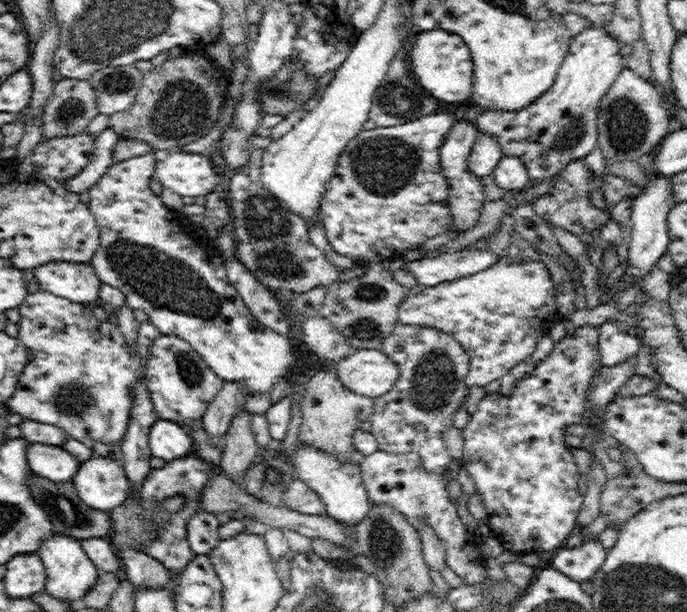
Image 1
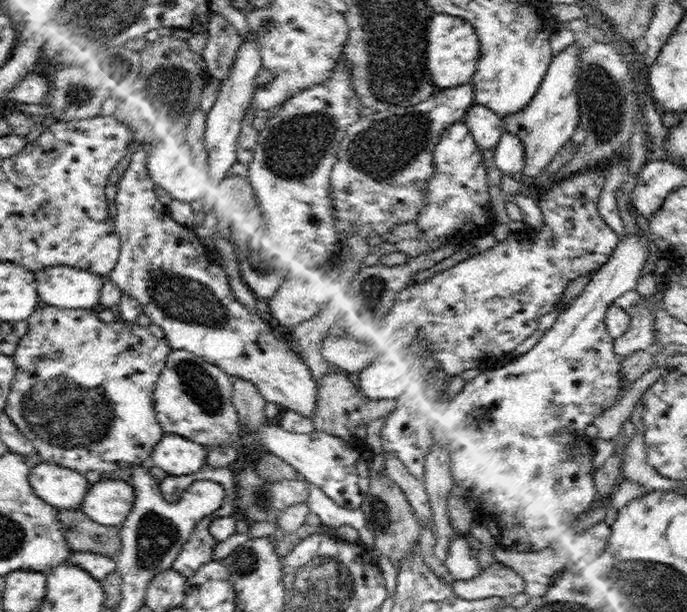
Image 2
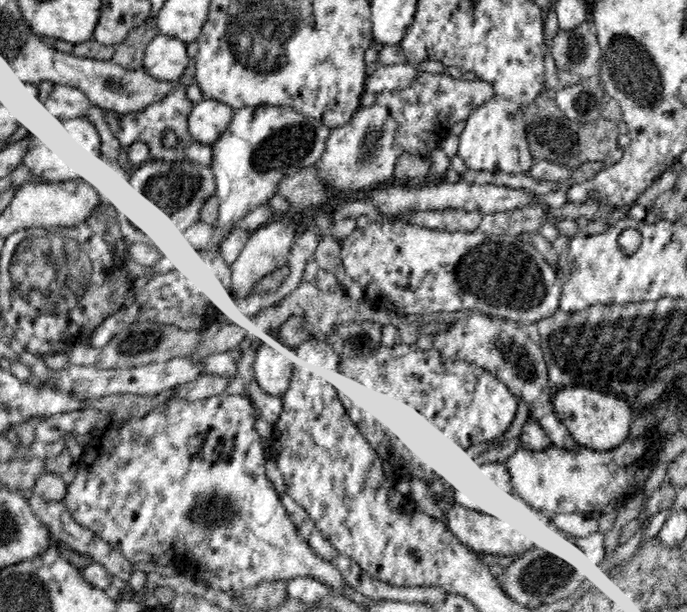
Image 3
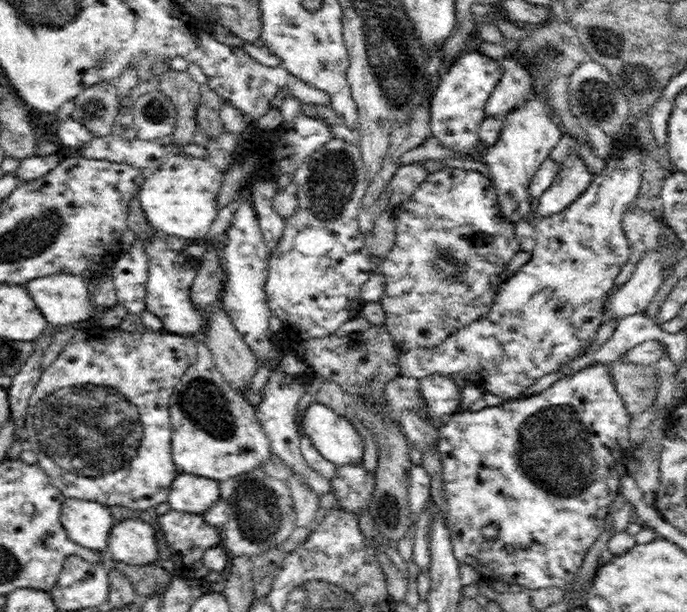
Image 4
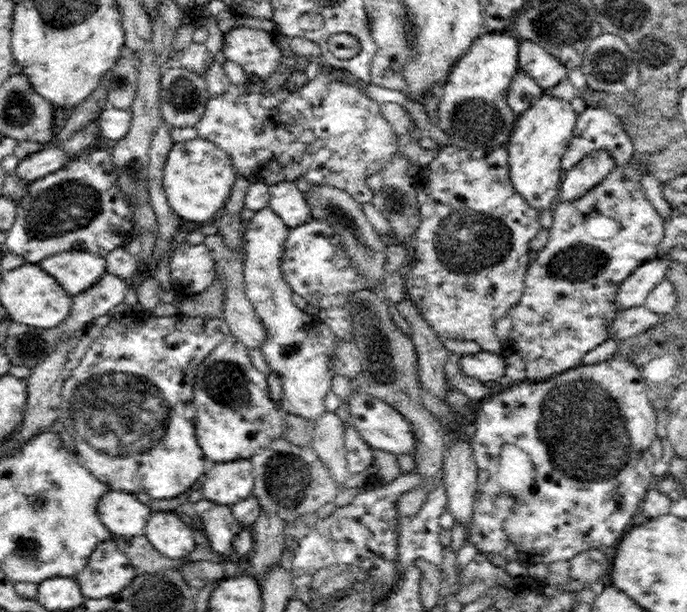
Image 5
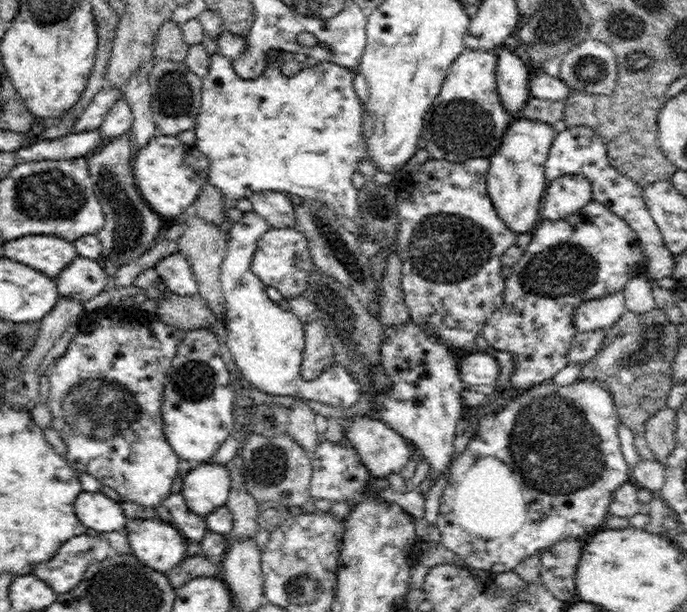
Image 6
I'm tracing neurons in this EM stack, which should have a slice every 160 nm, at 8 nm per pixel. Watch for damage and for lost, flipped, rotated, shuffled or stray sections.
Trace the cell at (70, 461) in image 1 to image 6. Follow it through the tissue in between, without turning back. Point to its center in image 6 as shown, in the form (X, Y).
(95, 510)

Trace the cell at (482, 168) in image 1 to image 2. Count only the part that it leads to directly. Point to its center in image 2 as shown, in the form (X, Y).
(487, 127)

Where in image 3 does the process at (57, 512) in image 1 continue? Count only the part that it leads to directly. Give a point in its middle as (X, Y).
(129, 54)

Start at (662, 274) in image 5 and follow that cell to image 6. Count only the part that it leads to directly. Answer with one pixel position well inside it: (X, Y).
(599, 314)

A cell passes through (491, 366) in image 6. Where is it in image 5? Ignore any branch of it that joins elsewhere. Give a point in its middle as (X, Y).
(486, 366)

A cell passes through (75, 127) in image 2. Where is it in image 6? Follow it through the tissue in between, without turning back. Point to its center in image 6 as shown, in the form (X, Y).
(58, 198)

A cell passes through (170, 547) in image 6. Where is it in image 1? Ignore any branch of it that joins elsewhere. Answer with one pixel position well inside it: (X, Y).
(101, 481)

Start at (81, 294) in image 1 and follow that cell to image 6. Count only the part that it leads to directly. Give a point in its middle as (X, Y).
(47, 253)

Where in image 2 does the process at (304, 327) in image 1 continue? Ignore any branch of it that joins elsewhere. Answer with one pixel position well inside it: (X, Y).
(348, 355)

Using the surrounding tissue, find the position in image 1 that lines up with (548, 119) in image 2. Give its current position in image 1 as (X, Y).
(559, 131)

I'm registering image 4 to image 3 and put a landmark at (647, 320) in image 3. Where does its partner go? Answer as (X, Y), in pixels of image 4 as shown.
(365, 40)

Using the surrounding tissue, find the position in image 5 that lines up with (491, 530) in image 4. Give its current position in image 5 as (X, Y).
(520, 505)

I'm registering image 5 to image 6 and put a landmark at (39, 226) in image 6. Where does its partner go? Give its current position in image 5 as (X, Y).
(58, 234)

